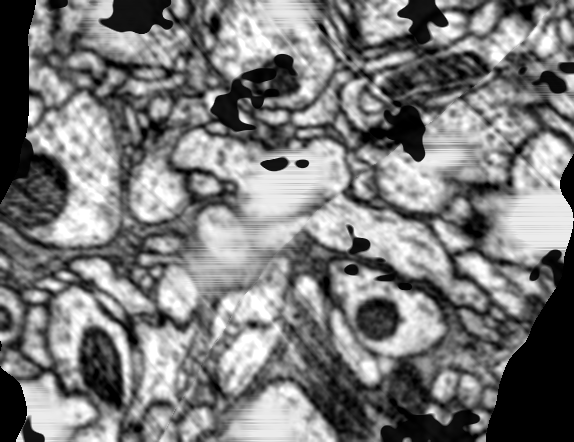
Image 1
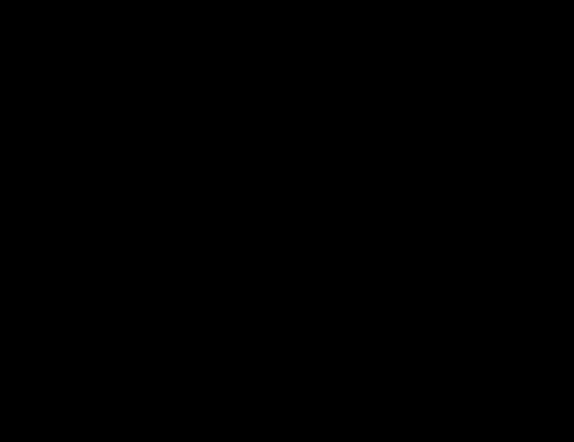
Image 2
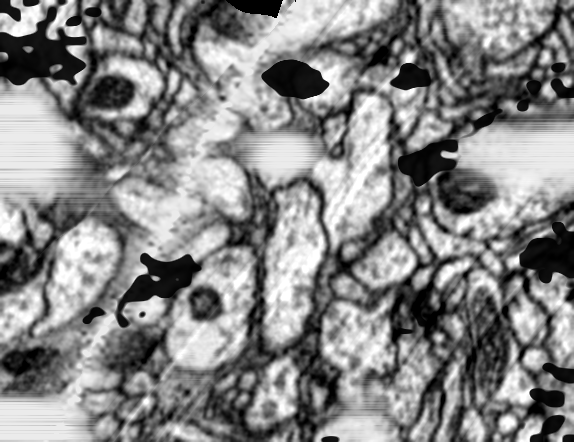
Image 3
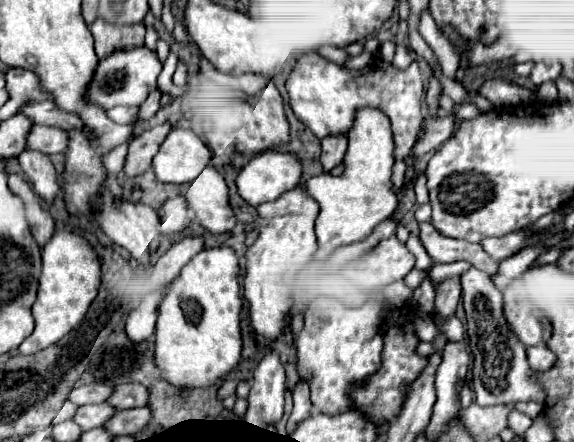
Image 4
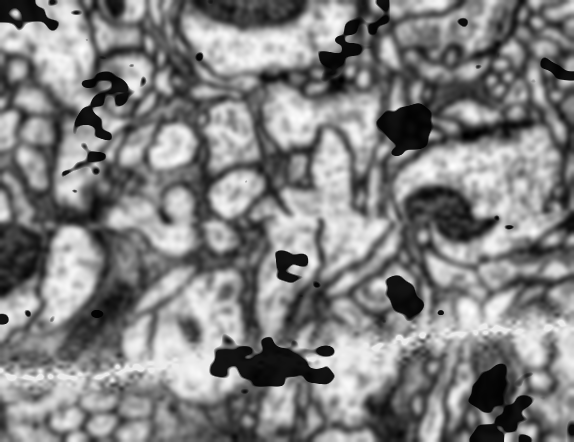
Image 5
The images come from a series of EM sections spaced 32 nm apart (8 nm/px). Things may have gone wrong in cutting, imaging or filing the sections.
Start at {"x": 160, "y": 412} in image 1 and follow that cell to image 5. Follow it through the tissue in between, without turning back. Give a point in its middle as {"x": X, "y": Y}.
{"x": 37, "y": 131}

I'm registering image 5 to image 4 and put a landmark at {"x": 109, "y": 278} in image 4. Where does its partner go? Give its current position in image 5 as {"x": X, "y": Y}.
{"x": 121, "y": 263}

